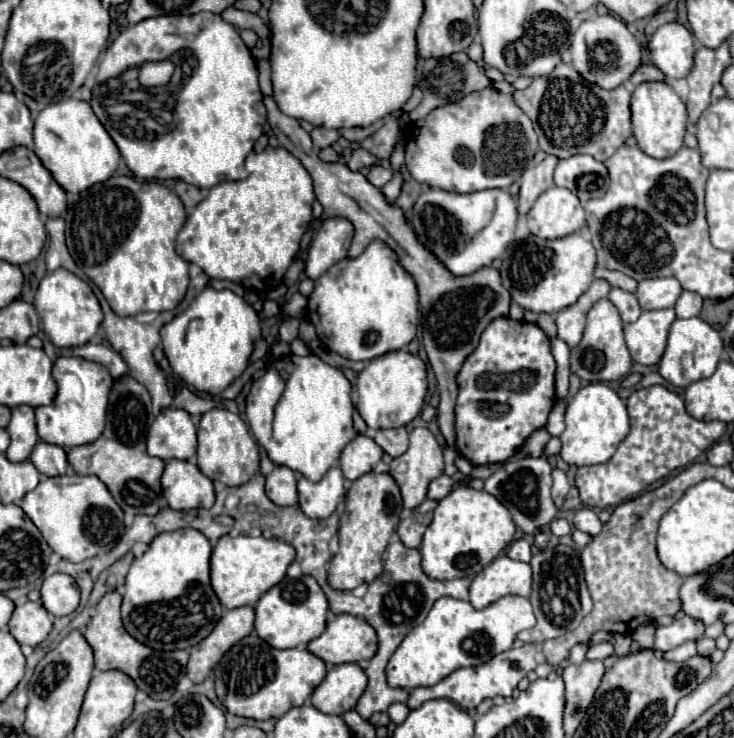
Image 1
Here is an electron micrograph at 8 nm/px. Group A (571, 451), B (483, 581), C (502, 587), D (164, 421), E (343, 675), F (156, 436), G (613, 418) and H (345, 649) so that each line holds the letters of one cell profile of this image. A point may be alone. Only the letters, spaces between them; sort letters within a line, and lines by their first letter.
A G
B C
D F
E
H

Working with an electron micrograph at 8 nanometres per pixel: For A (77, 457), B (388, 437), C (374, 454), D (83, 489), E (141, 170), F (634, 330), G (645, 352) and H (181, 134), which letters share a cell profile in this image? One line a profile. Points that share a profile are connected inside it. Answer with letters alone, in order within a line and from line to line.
A
B
C
D
E H
F G

